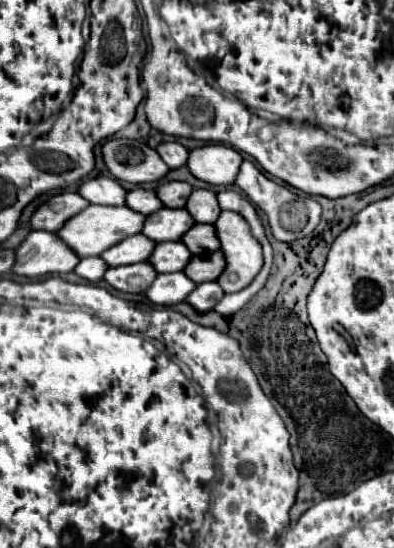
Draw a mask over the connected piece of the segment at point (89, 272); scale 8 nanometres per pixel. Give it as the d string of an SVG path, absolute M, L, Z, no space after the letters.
M88 257L88 259L80 259L80 263L74 267L74 273L86 281L100 281L104 271L108 269L108 265L100 259L100 257Z

